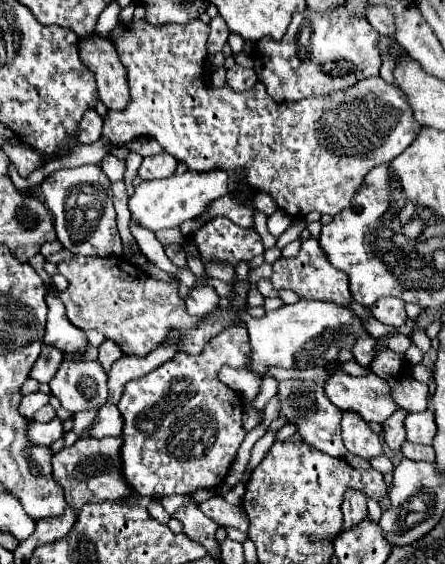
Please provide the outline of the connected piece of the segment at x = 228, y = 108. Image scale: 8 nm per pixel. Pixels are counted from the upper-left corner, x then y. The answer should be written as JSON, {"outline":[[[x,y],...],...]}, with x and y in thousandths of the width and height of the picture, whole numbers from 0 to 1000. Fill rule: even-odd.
{"outline":[[[299,37],[294,51],[281,51],[272,44],[258,48],[249,73],[263,83],[267,105],[285,122],[290,133],[290,154],[294,154],[294,183],[285,186],[281,197],[245,197],[245,207],[231,218],[231,243],[240,243],[254,257],[281,257],[308,243],[339,243],[348,250],[357,250],[357,257],[366,257],[366,264],[389,275],[398,285],[420,289],[420,296],[429,303],[479,303],[479,300],[501,300],[515,307],[515,335],[528,339],[528,310],[546,307],[551,310],[551,328],[569,339],[600,339],[627,363],[631,374],[640,374],[645,381],[663,381],[663,385],[685,385],[694,374],[712,374],[712,378],[739,378],[739,381],[757,381],[762,374],[771,374],[780,367],[780,360],[789,360],[789,349],[798,346],[798,339],[807,335],[816,314],[847,293],[870,289],[879,282],[888,282],[897,271],[906,271],[942,239],[946,222],[933,215],[928,197],[906,168],[906,161],[892,151],[874,151],[865,147],[856,137],[825,137],[807,147],[798,147],[793,154],[780,154],[771,161],[753,161],[744,168],[721,168],[721,172],[699,172],[699,176],[676,176],[663,183],[609,183],[609,172],[600,168],[600,158],[591,158],[591,147],[578,147],[564,161],[537,168],[528,161],[519,161],[519,154],[501,154],[501,158],[474,158],[465,147],[465,133],[461,133],[461,105],[465,105],[465,90],[461,90],[461,76],[465,76],[465,55],[470,44],[461,44],[456,37],[429,37],[420,44],[357,44],[357,48],[339,48],[330,37]]]}

